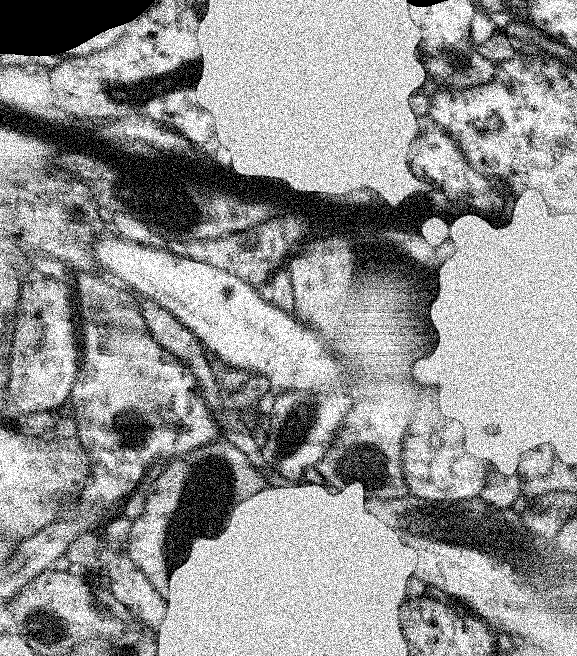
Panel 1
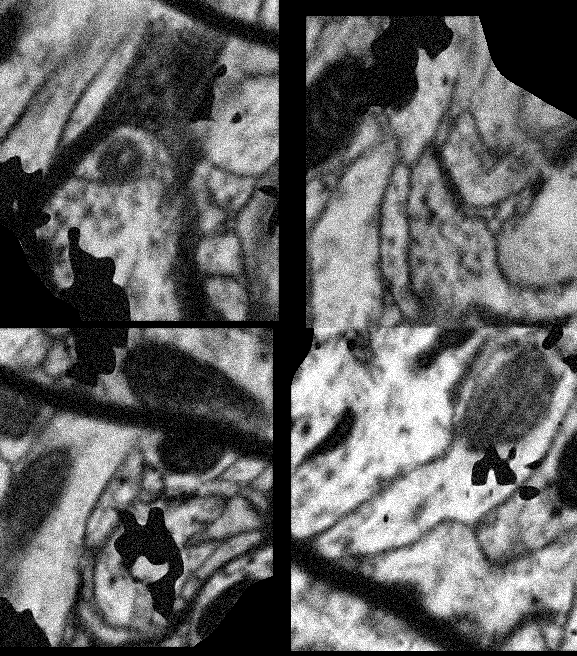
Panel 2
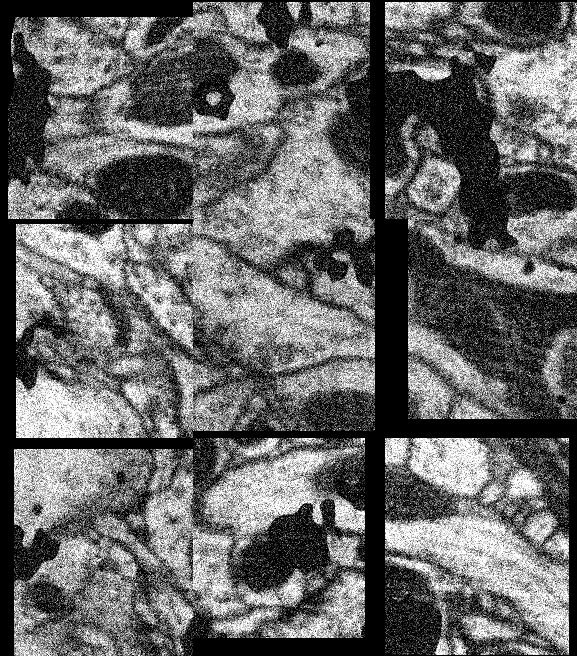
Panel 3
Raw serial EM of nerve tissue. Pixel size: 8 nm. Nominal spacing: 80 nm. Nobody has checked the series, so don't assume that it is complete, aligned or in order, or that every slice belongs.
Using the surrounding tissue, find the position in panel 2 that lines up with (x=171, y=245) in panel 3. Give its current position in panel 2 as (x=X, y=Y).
(x=356, y=185)

